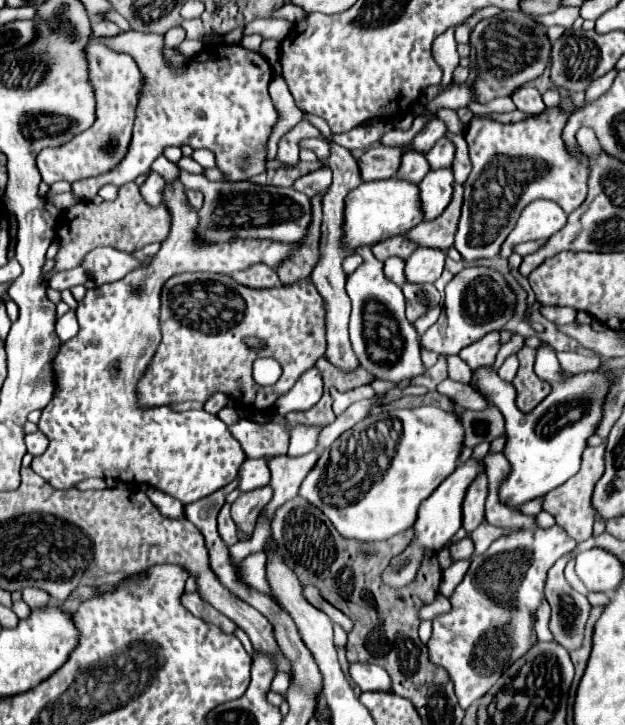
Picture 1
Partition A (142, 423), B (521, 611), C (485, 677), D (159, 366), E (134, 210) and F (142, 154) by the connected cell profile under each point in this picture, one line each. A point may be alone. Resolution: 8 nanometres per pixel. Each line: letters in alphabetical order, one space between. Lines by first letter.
A
B C
D
E
F

